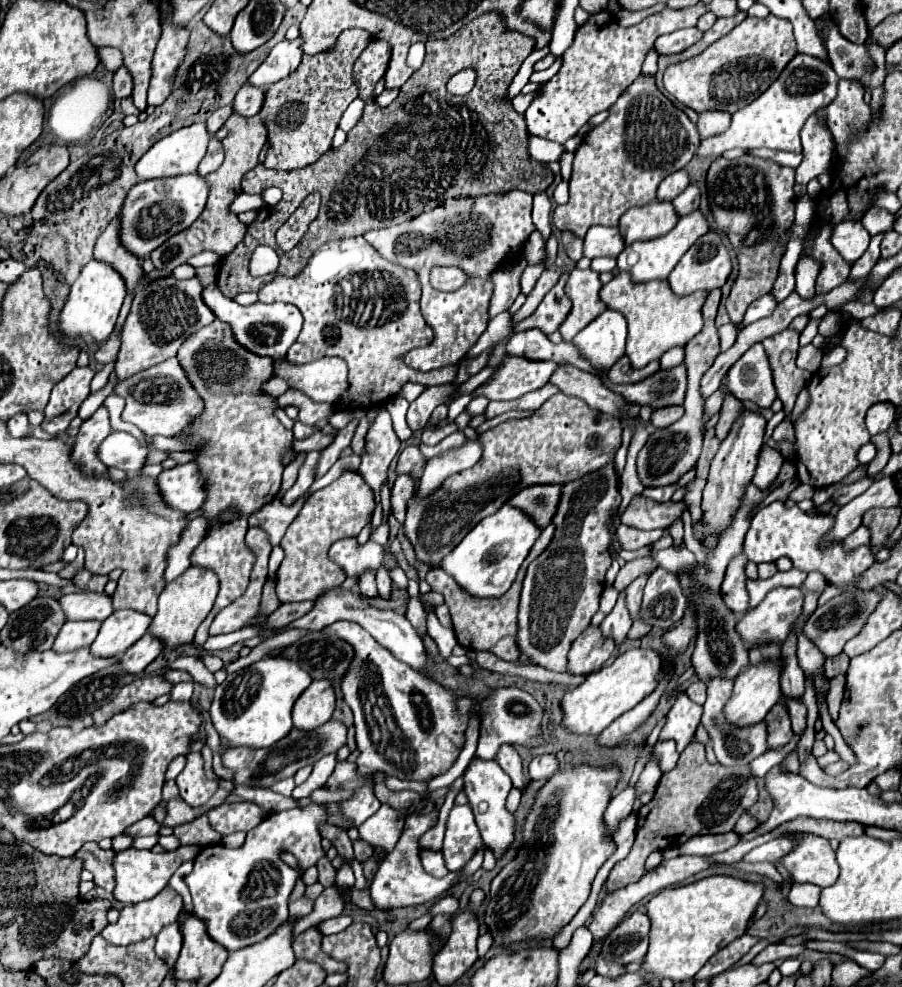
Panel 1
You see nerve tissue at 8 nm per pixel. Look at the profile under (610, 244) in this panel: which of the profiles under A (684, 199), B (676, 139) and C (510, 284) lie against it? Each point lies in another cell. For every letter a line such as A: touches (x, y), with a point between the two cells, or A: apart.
A: apart
B: touches (598, 224)
C: apart

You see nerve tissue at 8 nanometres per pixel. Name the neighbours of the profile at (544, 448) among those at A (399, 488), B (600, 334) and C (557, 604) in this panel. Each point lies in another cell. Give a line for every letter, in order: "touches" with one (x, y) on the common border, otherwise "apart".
A: touches (412, 493)
B: apart
C: touches (588, 473)

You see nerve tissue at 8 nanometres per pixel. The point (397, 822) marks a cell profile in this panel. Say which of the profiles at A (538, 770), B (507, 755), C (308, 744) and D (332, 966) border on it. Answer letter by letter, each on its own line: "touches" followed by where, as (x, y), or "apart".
A: apart
B: apart
C: apart
D: apart

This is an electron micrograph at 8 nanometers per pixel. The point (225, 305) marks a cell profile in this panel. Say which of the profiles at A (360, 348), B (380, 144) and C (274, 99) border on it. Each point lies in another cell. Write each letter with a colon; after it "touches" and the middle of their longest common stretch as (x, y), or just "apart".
A: touches (299, 311)
B: touches (223, 292)
C: apart

